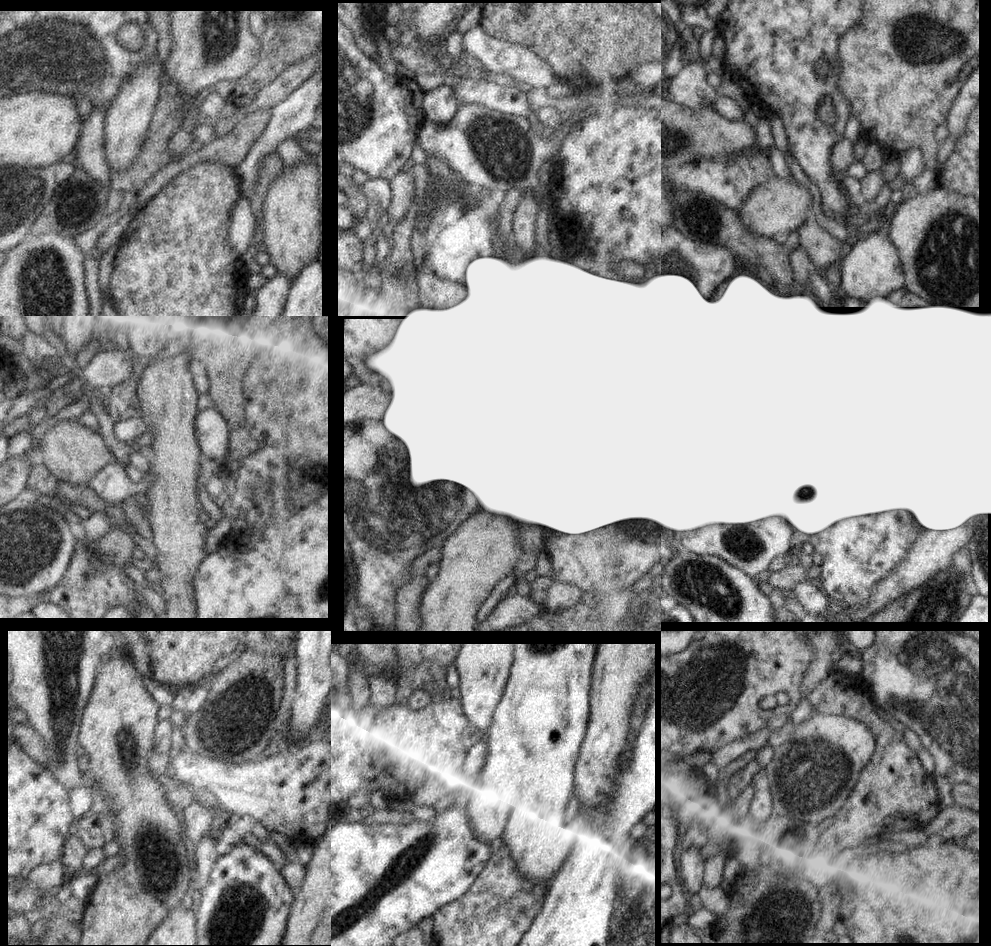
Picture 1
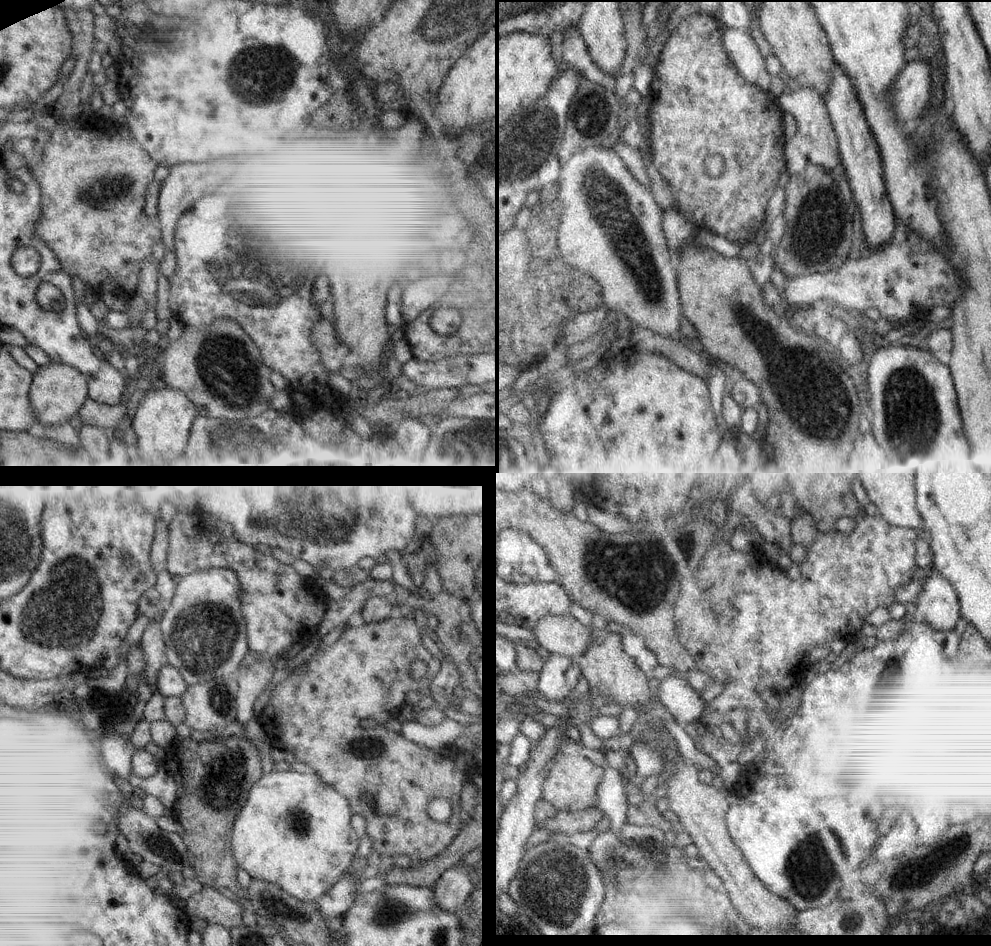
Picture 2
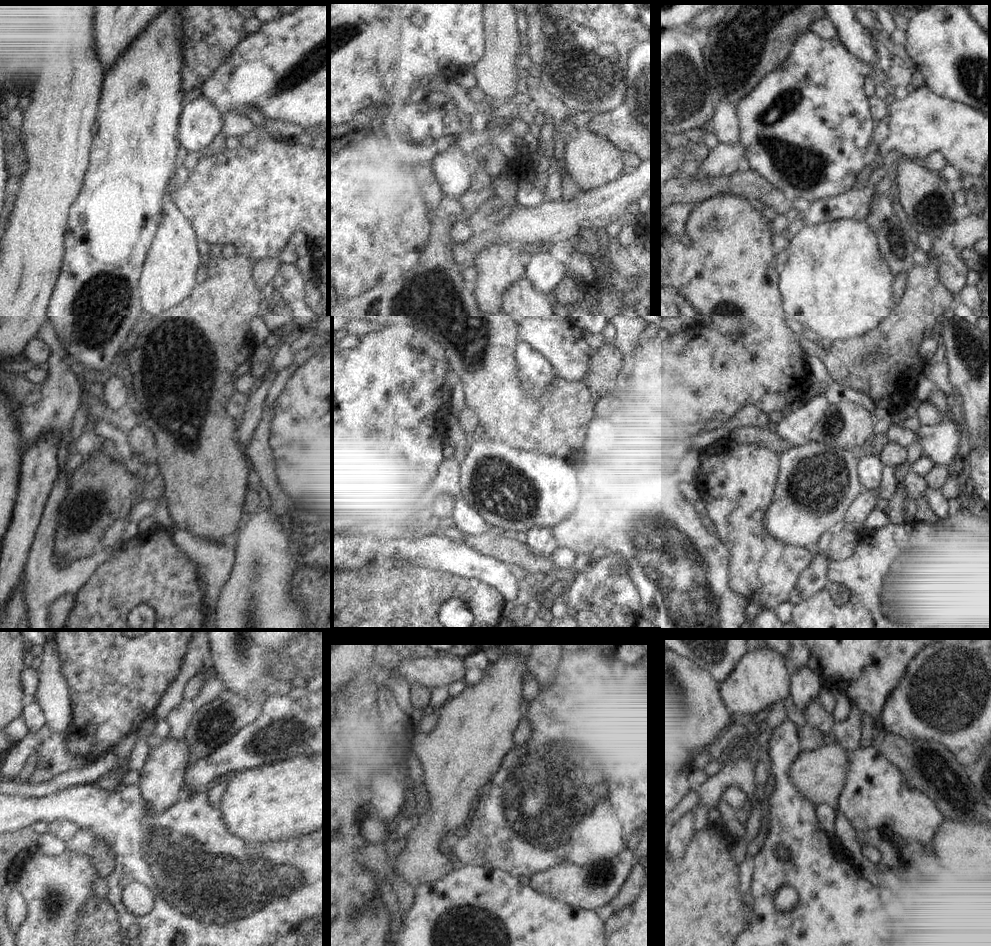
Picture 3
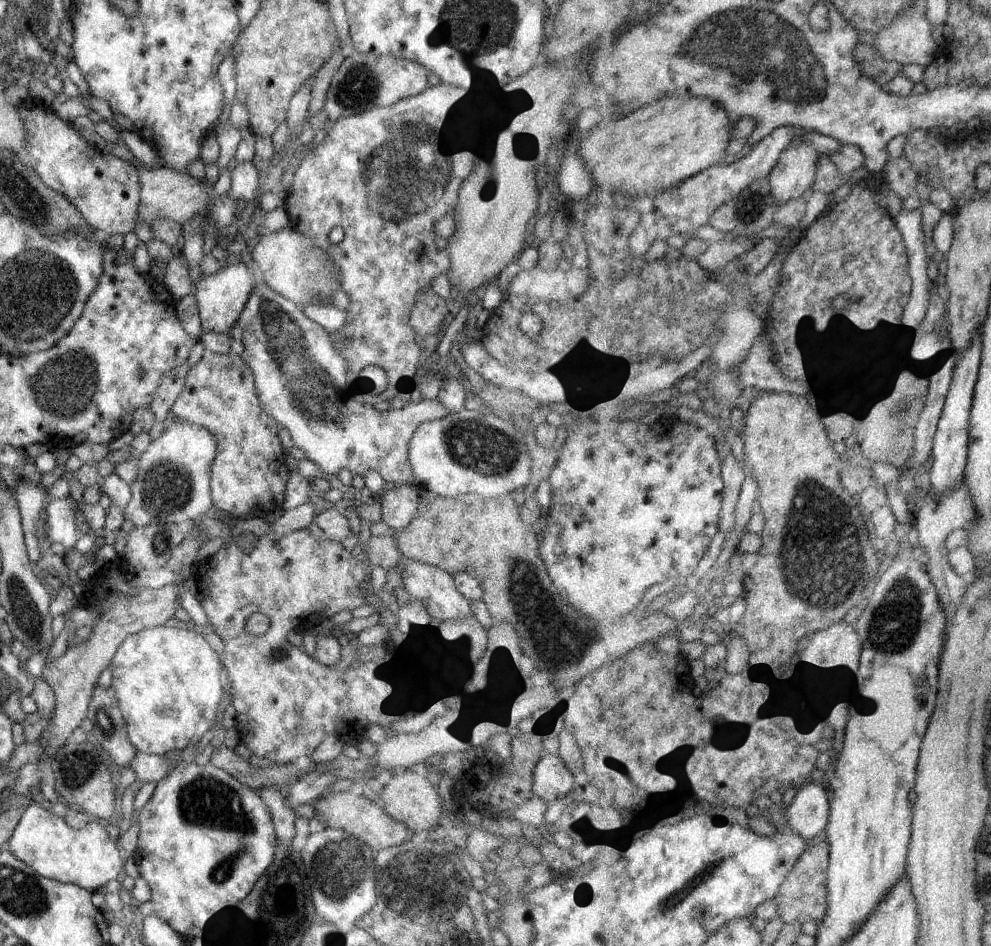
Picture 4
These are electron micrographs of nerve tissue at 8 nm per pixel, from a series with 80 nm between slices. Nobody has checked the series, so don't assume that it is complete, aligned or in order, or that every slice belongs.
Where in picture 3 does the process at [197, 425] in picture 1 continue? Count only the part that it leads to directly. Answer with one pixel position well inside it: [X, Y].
[450, 166]

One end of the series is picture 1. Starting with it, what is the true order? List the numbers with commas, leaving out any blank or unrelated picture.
1, 2, 3, 4

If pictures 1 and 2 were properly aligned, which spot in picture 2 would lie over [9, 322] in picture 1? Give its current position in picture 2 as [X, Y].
[428, 717]

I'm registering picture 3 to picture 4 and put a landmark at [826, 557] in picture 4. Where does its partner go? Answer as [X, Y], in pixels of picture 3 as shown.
[171, 364]

